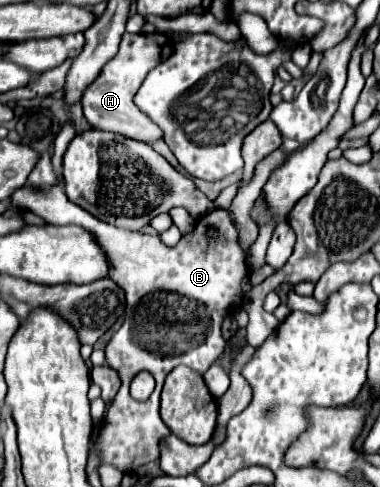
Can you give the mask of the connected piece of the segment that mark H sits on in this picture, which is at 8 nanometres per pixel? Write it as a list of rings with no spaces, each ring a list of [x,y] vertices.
[[[160,32],[124,34],[118,54],[102,68],[100,76],[90,84],[90,88],[86,90],[82,98],[84,116],[90,122],[90,126],[96,130],[126,134],[126,138],[134,138],[146,144],[158,142],[164,134],[146,114],[142,114],[142,110],[138,110],[138,106],[134,104],[134,94],[138,92],[146,74],[154,66],[158,66],[158,62],[162,62],[164,56],[170,56],[172,46],[174,42],[166,34],[160,34]]]

